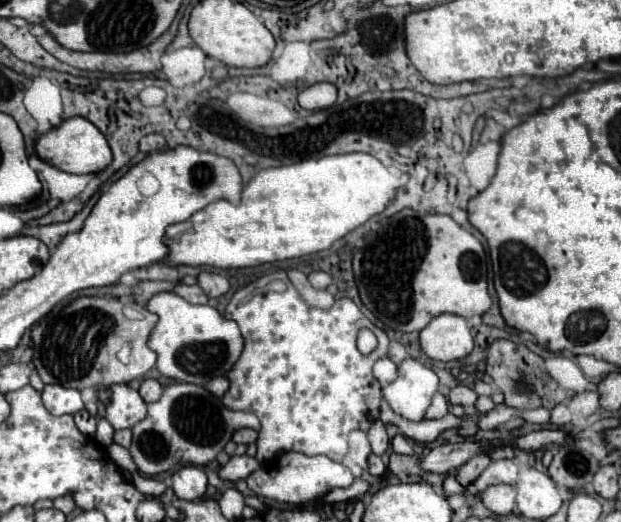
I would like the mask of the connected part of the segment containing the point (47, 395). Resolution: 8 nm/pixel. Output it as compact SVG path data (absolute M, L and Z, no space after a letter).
M46 384L42 390L42 402L46 410L54 416L76 414L78 410L84 408L80 392L72 388L62 388L60 384Z

